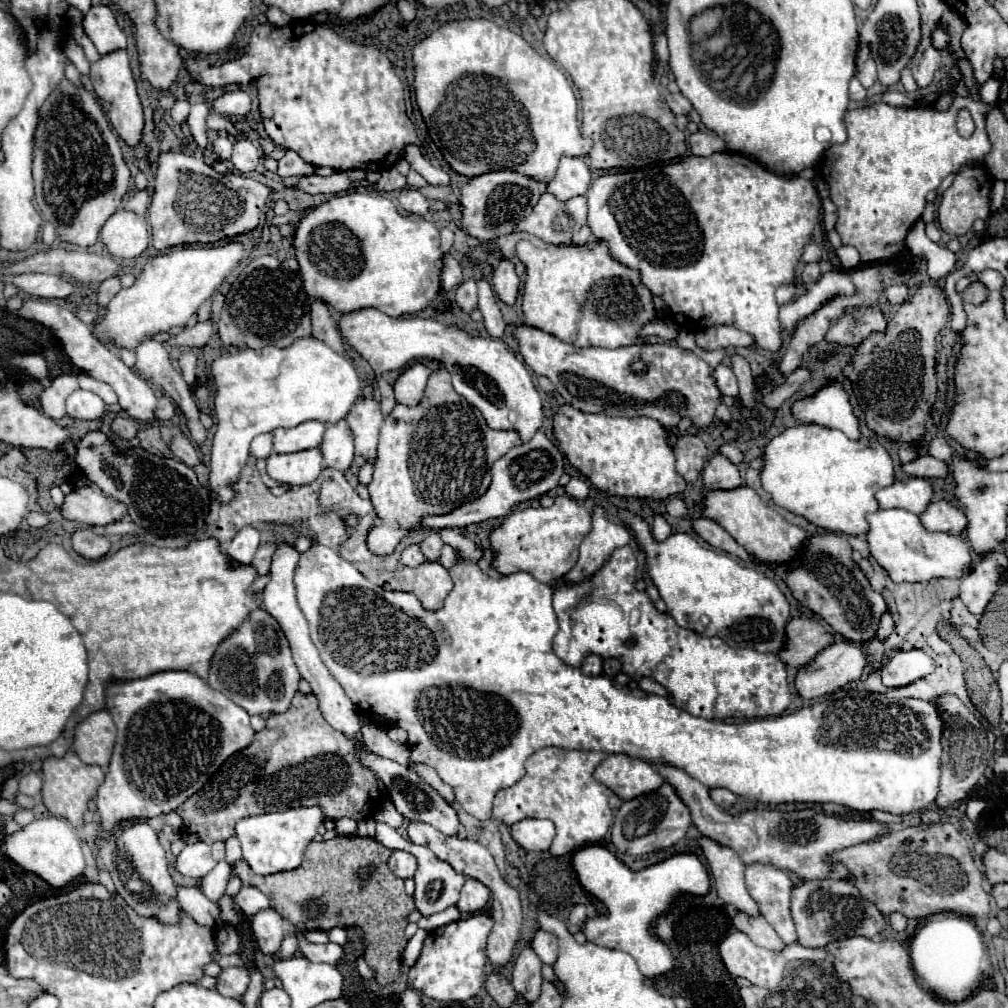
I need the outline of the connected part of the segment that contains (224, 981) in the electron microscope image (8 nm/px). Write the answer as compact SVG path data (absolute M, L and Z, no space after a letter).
M236 966L236 968L224 968L222 974L216 978L216 990L222 996L230 996L230 998L242 998L242 994L248 988L250 982L250 974L244 966Z

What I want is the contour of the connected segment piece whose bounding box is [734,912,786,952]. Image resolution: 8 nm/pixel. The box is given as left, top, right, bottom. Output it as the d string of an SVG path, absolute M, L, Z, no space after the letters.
M738 912L738 914L734 916L734 926L736 926L740 932L748 934L754 944L758 944L758 946L762 946L762 948L766 948L766 950L780 952L780 950L784 950L784 946L786 946L786 944L778 938L778 934L774 932L774 928L764 920L764 916L752 918L752 916L746 916L746 914Z

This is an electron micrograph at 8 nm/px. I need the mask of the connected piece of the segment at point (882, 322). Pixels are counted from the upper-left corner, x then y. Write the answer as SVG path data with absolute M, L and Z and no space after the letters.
M878 306L854 308L848 310L826 334L828 342L836 342L840 346L858 346L862 344L870 332L884 330L888 326L886 314Z

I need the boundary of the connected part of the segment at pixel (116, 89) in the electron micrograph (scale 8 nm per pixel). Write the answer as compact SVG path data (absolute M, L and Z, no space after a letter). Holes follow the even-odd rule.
M114 50L110 54L104 54L98 62L94 62L92 70L90 70L90 80L94 84L96 96L102 102L102 108L108 108L106 116L108 116L110 124L114 126L114 130L120 134L120 138L128 146L136 146L142 136L144 114L142 114L142 104L140 104L140 98L136 92L136 82L132 78L130 60L128 60L126 50ZM110 106L112 106L112 112L110 112Z

